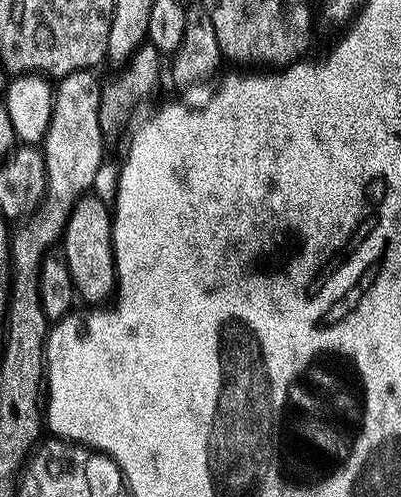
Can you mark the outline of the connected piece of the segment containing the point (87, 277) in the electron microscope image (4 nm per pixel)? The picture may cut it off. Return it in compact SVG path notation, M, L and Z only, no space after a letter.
M85 195L75 204L67 228L64 229L63 248L65 247L64 260L67 269L74 279L78 298L91 307L106 304L118 288L118 277L115 269L115 250L112 239L114 218L110 208L96 195Z

